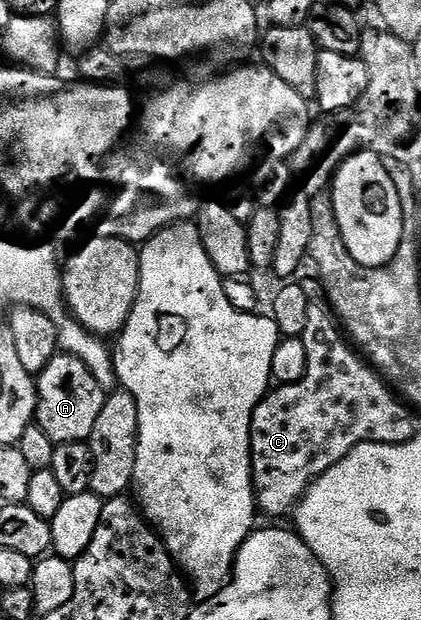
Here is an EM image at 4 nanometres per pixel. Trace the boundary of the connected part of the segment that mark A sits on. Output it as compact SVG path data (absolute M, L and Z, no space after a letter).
M59 352L37 377L37 404L35 422L43 429L45 436L55 443L87 442L93 432L93 423L101 413L104 387L85 368L81 360L72 354Z

